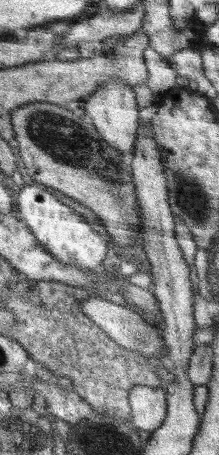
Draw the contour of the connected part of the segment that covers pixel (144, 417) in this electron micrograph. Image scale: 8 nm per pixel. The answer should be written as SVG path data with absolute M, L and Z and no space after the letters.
M135 386L131 390L130 408L133 426L152 434L166 417L165 388Z

